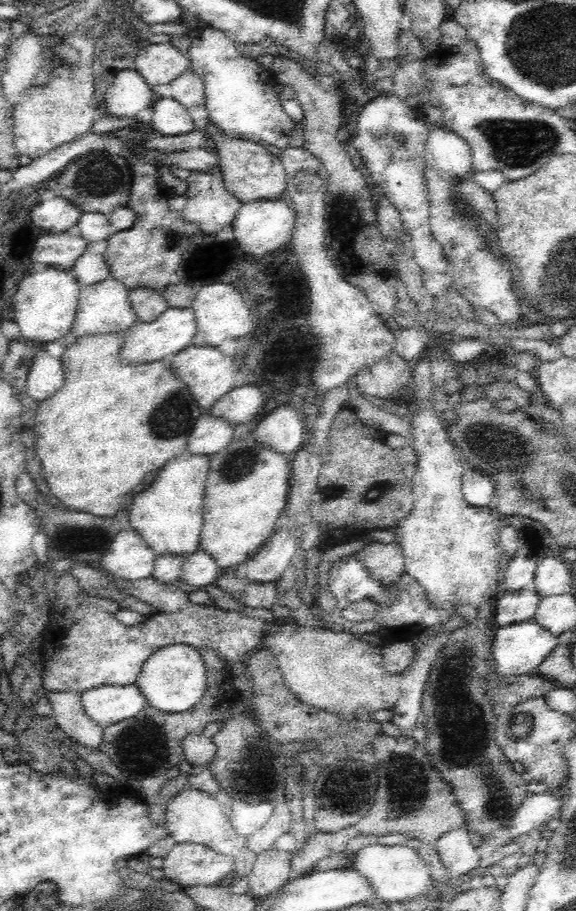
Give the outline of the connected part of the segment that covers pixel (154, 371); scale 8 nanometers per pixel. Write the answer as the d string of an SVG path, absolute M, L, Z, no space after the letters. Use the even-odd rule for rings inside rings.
M114 332L70 340L61 356L64 384L50 398L39 402L36 426L32 428L36 432L33 448L50 493L66 507L96 516L116 514L124 494L136 488L148 472L162 468L182 450L186 452L192 426L202 414L189 388L176 378L168 364L124 364L119 358L122 343L122 334Z

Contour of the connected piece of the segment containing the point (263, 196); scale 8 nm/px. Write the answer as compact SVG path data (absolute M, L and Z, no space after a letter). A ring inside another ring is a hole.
M208 120L208 133L216 145L224 188L240 202L280 200L286 195L287 176L280 157L270 153L259 140L232 138L222 134Z

